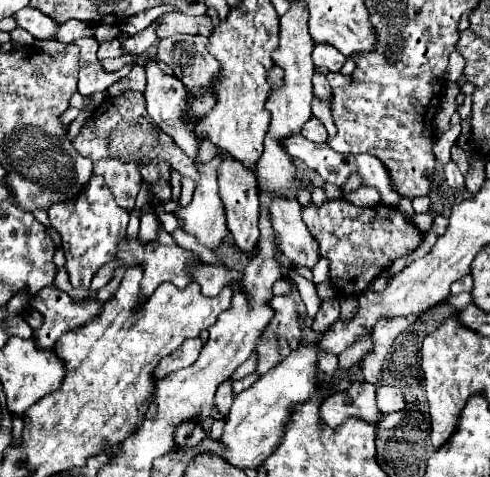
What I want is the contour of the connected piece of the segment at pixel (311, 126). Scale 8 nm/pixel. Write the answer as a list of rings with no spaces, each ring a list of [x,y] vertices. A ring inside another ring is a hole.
[[[311,117],[311,119],[303,125],[301,135],[307,137],[307,139],[311,139],[311,141],[315,141],[315,143],[323,143],[323,141],[327,139],[327,129],[325,129],[325,125],[323,125],[317,117]]]

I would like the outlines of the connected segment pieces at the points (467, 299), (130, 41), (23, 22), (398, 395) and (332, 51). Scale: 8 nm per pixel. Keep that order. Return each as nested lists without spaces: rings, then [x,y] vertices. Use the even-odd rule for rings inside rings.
[[[461,293],[461,295],[451,295],[447,297],[447,303],[455,307],[455,311],[463,311],[463,307],[467,307],[471,303],[471,293]]]
[[[157,21],[151,23],[145,31],[137,33],[137,35],[133,35],[133,37],[127,37],[127,39],[123,41],[123,51],[125,51],[127,55],[139,57],[143,51],[147,51],[147,49],[157,41],[155,29],[157,29]]]
[[[23,7],[23,11],[17,13],[17,25],[29,31],[35,39],[51,39],[57,35],[59,29],[53,19],[47,19],[41,11],[35,11],[33,7]]]
[[[383,385],[377,389],[377,405],[383,413],[393,413],[393,411],[401,411],[405,409],[407,401],[403,397],[403,391],[399,387],[391,387],[391,385]]]
[[[317,43],[313,47],[313,63],[315,63],[315,67],[325,67],[329,71],[341,71],[345,61],[347,61],[347,57],[341,55],[335,47],[331,47],[327,43]]]

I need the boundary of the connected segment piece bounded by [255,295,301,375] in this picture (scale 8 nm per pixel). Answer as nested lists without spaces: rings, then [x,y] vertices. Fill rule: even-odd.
[[[281,295],[271,299],[269,303],[275,309],[275,317],[263,331],[255,351],[259,353],[257,373],[265,375],[271,367],[281,363],[293,349],[299,347],[299,321],[297,307],[291,295]]]

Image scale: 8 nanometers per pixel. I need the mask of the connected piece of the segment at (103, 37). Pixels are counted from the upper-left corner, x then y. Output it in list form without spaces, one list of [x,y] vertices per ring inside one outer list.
[[[99,25],[97,33],[95,33],[95,39],[97,41],[109,41],[109,39],[119,37],[119,33],[121,33],[121,29],[117,25]]]

